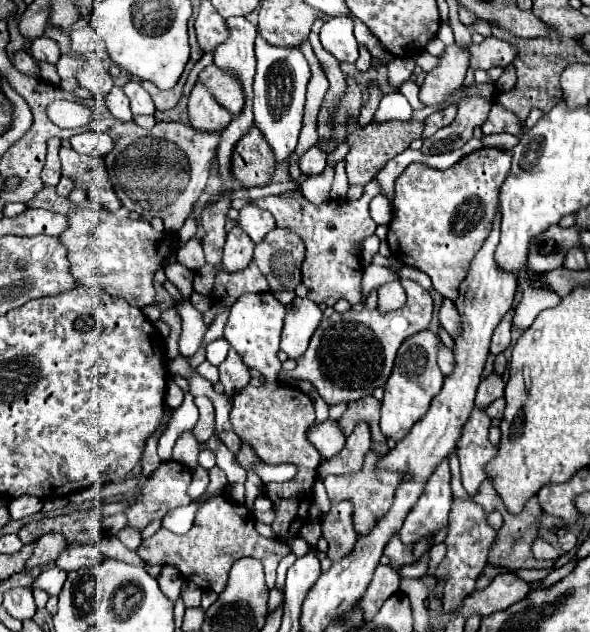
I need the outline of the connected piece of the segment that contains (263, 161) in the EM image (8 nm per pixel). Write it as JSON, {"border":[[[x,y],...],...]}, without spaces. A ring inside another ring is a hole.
{"border":[[[251,126],[233,148],[231,174],[247,188],[265,186],[273,172],[273,166],[275,160],[271,146],[267,144],[259,128]]]}

